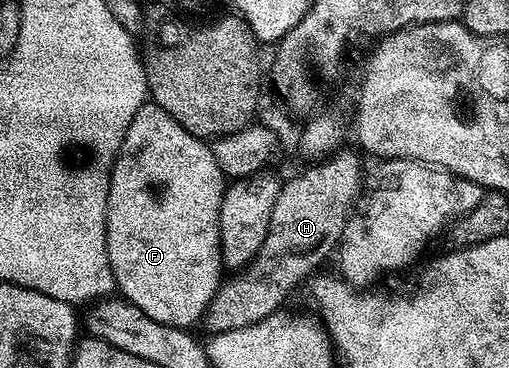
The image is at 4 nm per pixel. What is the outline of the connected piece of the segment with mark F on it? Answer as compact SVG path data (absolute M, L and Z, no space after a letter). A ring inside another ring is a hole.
M148 103L139 108L137 115L133 115L133 123L129 123L129 131L125 131L125 139L113 163L107 200L107 250L118 292L129 304L145 311L149 319L157 319L157 323L172 325L178 329L190 330L191 324L202 313L204 316L210 310L211 301L215 298L215 293L225 277L225 266L219 246L219 212L224 188L225 178L215 158L215 150L204 138L195 137L189 131L185 131L185 127L181 127L181 123L177 123L177 119L173 119L173 115L169 115L169 111L165 111L160 105Z

